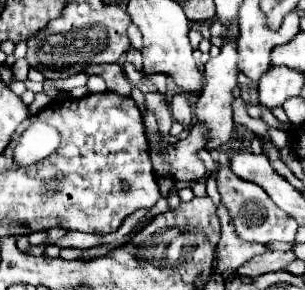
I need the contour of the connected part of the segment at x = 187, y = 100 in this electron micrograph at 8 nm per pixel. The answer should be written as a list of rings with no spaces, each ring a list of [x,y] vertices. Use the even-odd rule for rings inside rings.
[[[184,92],[174,94],[172,100],[170,100],[170,110],[172,110],[174,120],[178,120],[184,128],[192,126],[192,122],[194,122],[194,102],[188,94],[184,94]]]

